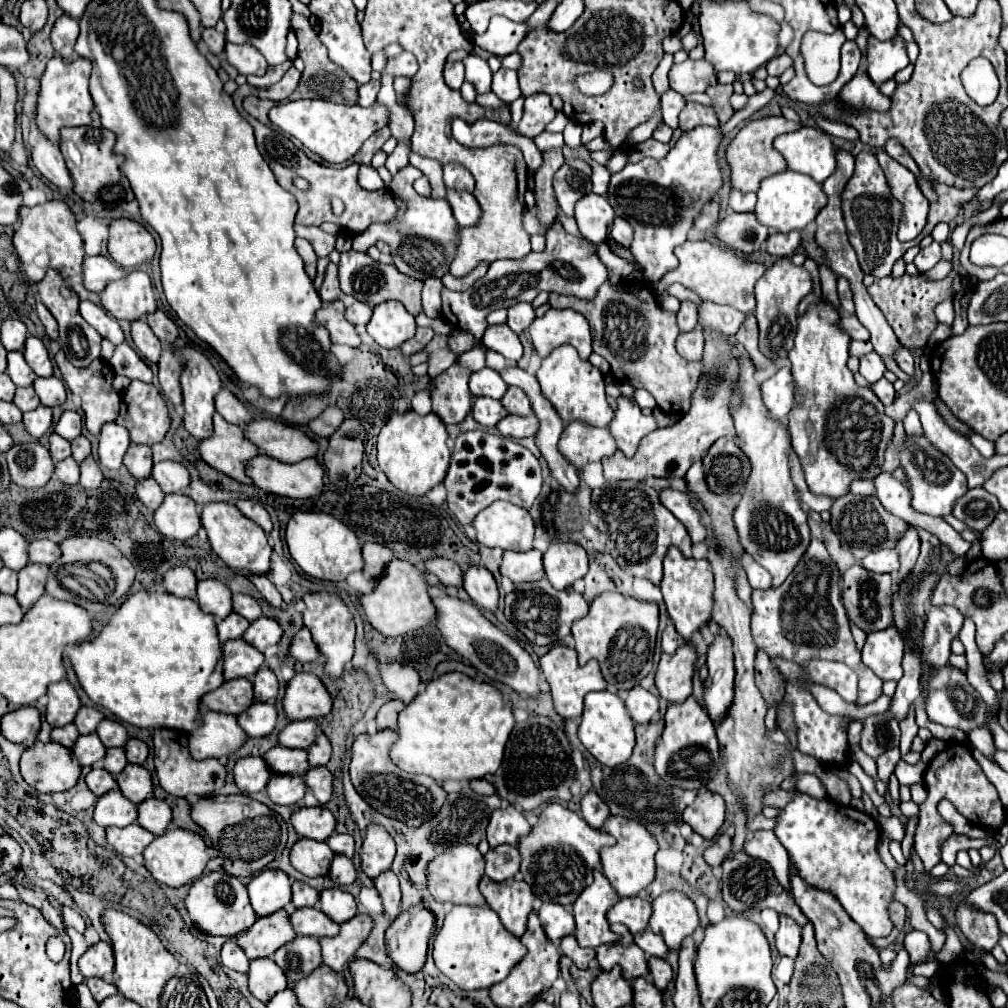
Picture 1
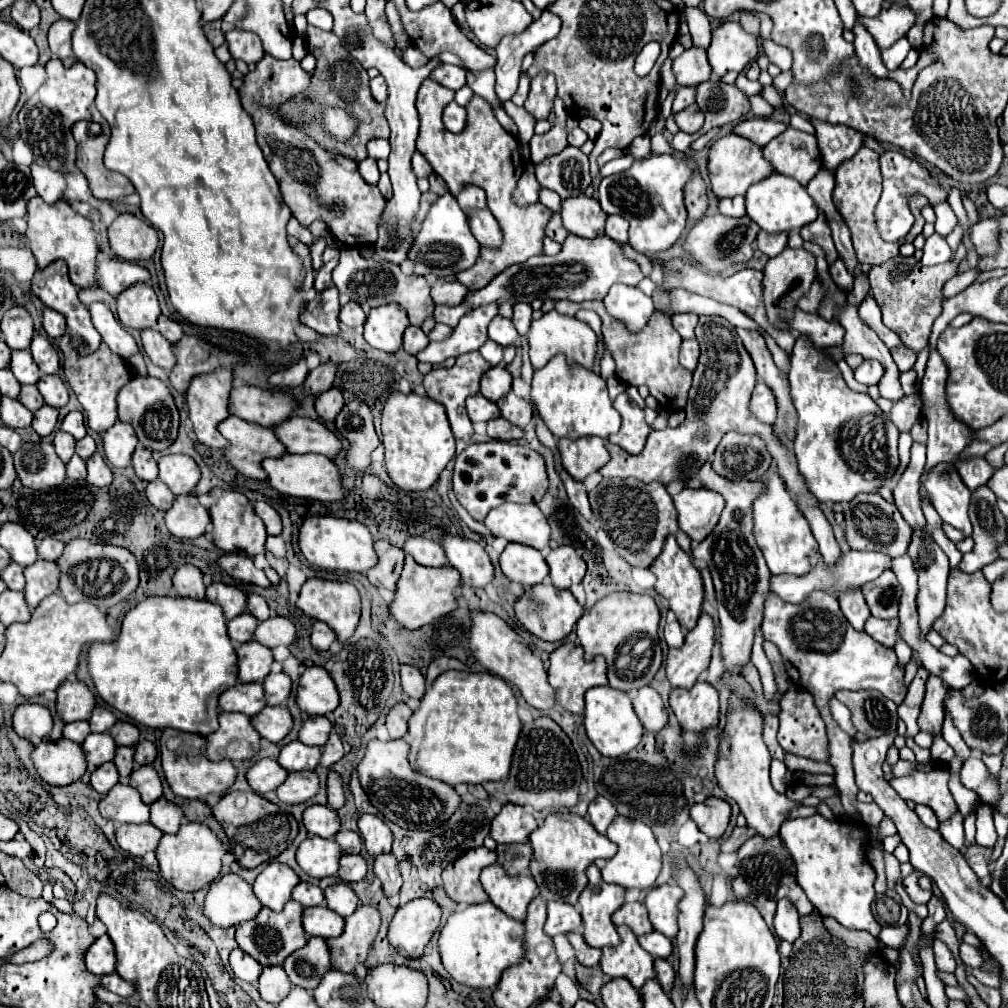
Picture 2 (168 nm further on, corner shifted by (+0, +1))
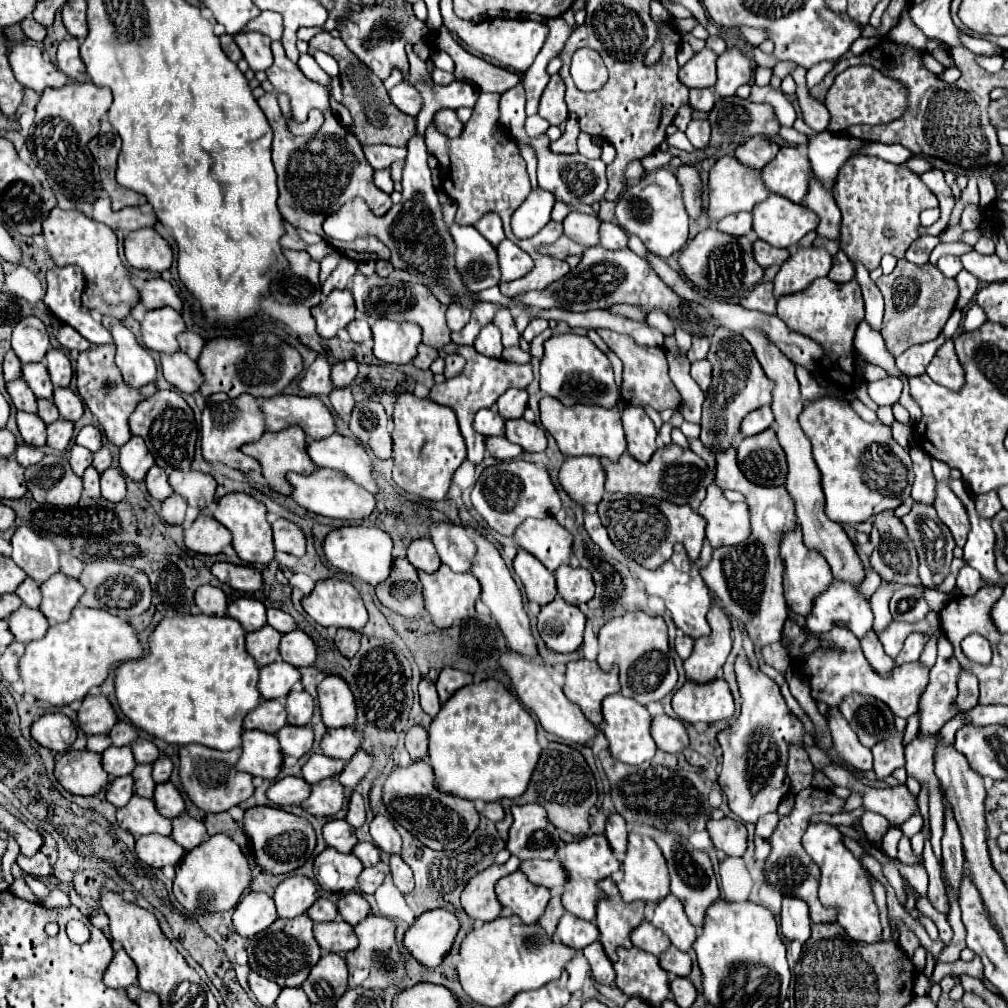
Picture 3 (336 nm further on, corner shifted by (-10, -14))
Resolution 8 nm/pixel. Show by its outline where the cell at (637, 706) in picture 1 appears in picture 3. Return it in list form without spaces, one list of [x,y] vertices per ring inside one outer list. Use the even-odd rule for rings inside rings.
[[[659,715],[653,719],[651,733],[657,747],[665,753],[681,753],[689,747],[689,735],[681,719]]]

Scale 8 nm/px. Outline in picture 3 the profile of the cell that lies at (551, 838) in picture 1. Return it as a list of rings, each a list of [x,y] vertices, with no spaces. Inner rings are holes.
[[[589,835],[583,839],[571,841],[571,843],[563,843],[557,849],[557,857],[561,859],[561,865],[565,867],[565,871],[569,871],[569,883],[565,885],[565,891],[563,891],[563,907],[569,913],[573,913],[575,917],[593,921],[595,907],[605,897],[603,891],[599,891],[597,883],[621,867],[621,863],[615,859],[615,855],[609,847],[607,837],[605,835]]]

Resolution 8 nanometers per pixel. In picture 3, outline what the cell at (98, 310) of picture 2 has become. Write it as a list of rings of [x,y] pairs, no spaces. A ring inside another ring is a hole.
[[[121,323],[111,327],[113,341],[117,345],[115,363],[129,387],[143,387],[155,381],[157,365],[151,353],[135,339],[135,335]]]

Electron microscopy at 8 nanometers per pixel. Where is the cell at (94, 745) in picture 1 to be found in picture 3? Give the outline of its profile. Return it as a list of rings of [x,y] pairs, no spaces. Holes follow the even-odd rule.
[[[109,747],[103,753],[103,767],[111,779],[129,775],[135,769],[137,761],[133,759],[133,751],[129,747]]]

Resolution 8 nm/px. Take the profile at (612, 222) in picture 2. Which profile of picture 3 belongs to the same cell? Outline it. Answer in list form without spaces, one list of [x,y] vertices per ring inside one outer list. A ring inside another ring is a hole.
[[[601,223],[599,227],[599,245],[607,247],[607,249],[623,249],[627,245],[627,237],[623,233],[623,229],[615,223]]]

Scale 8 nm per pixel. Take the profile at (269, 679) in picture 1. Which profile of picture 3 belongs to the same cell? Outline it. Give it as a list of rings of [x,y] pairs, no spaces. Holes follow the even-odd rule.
[[[291,691],[287,695],[287,721],[291,725],[307,725],[313,717],[313,697],[307,691]]]

